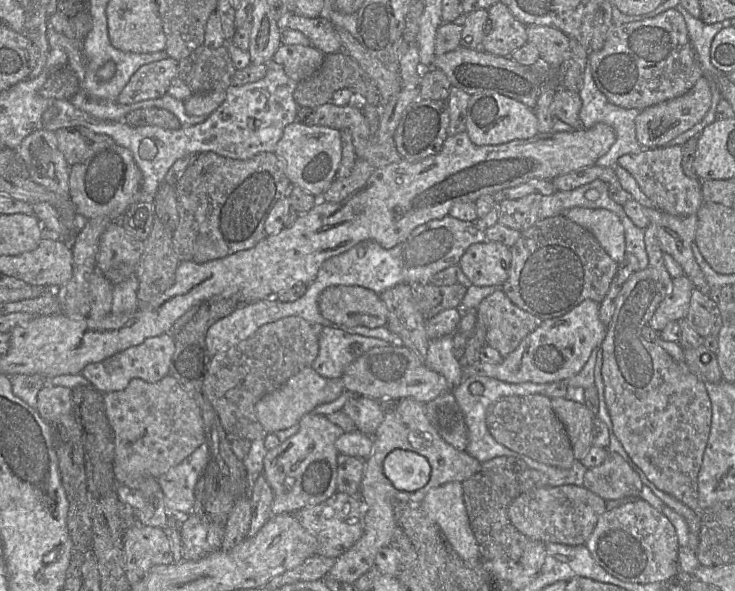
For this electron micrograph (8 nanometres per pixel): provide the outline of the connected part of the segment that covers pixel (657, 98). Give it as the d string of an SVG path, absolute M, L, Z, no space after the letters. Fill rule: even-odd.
M676 8L642 21L613 24L603 48L589 51L588 59L598 89L611 103L626 109L643 110L677 98L703 75L685 20Z

